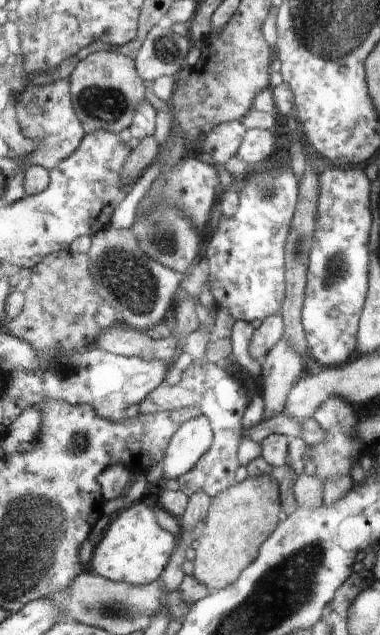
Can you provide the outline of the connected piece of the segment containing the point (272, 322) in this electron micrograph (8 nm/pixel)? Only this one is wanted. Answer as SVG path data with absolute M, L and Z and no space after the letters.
M281 314L267 317L253 332L249 354L259 362L273 348L273 345L283 338L284 334L285 326Z

